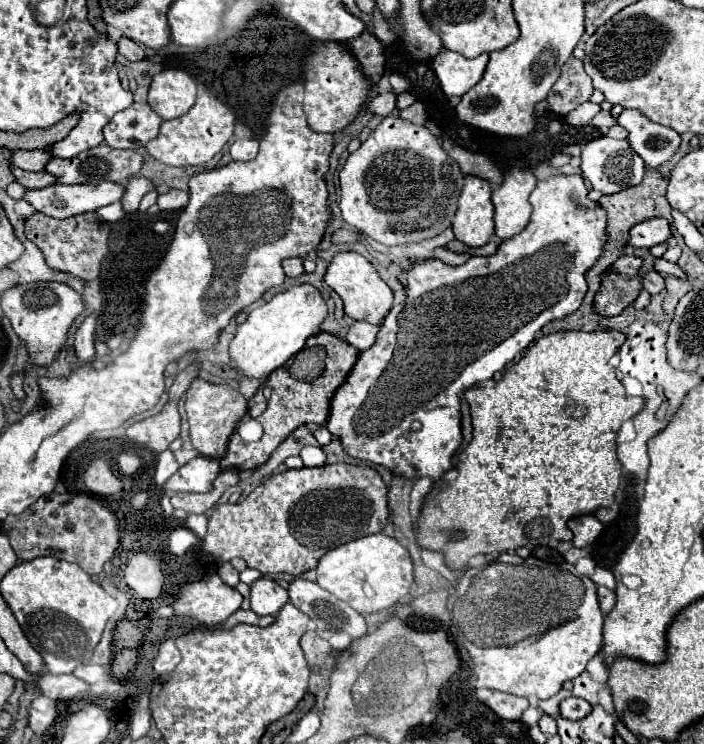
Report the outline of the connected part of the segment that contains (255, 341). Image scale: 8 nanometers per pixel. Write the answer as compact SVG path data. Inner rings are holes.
M300 284L286 292L276 294L264 306L254 308L246 322L238 326L236 336L230 342L230 358L240 378L254 378L264 382L276 368L284 366L294 354L298 354L304 342L320 332L320 324L326 318L326 302L314 286Z

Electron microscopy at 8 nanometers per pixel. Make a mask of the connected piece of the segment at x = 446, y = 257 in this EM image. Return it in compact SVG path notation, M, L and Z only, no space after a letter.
M446 246L436 248L434 256L440 258L442 262L446 262L446 264L452 264L452 266L460 266L460 264L464 264L464 260L472 258L472 254L468 254L468 252L454 252L454 250L448 250Z

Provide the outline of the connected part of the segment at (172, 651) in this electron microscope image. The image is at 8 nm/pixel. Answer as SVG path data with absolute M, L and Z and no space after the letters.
M172 638L164 640L160 644L160 652L154 660L154 672L156 674L168 674L178 666L178 662L180 662L180 650L176 648L174 640Z

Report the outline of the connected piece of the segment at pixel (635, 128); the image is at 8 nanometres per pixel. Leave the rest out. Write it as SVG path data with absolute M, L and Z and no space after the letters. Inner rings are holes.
M624 110L618 116L618 124L626 128L628 144L650 168L670 160L680 146L680 134L676 130L656 124L636 110Z

